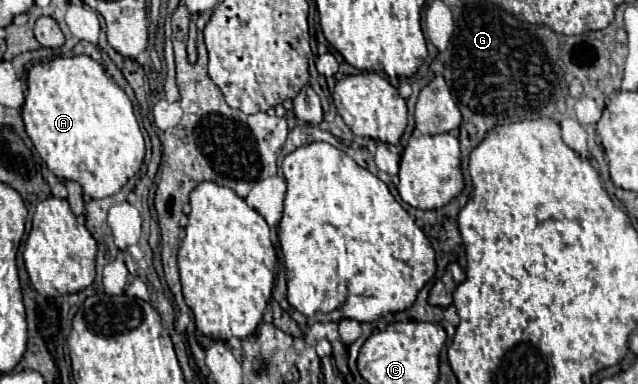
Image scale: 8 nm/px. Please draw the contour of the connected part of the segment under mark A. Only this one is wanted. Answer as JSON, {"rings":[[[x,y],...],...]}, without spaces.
{"rings":[[[87,55],[57,57],[49,63],[37,63],[27,75],[27,97],[23,103],[23,123],[35,149],[59,179],[77,181],[91,199],[105,199],[121,191],[121,187],[139,171],[145,157],[145,141],[139,129],[133,105],[125,91],[115,85],[103,67]]]}

